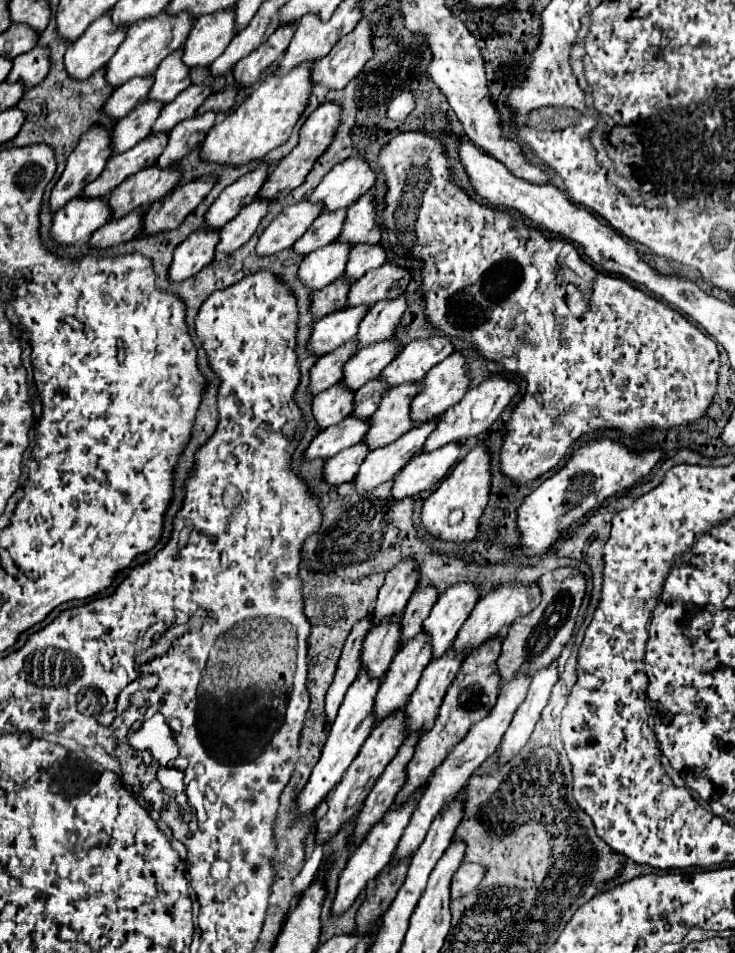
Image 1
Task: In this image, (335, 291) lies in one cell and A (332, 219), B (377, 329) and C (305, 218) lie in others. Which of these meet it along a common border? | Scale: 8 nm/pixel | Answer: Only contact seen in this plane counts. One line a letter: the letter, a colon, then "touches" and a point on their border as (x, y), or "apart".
A: apart
B: apart
C: apart

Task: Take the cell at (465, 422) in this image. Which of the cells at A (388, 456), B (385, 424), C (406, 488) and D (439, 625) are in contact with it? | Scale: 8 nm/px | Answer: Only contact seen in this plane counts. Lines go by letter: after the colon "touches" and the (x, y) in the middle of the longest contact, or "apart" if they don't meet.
A: touches (429, 434)
B: apart
C: touches (444, 445)
D: apart

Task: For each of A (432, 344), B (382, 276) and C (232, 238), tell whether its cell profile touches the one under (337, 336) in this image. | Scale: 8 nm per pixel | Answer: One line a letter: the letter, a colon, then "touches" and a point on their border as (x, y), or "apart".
A: apart
B: touches (358, 305)
C: apart

